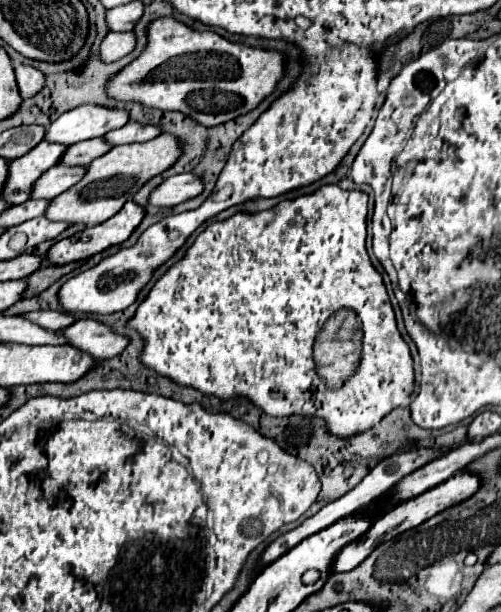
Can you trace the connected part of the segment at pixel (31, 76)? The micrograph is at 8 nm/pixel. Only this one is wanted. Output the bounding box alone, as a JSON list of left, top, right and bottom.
[16,65,46,97]

